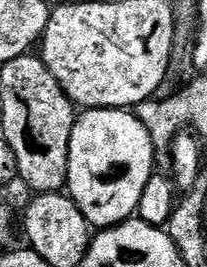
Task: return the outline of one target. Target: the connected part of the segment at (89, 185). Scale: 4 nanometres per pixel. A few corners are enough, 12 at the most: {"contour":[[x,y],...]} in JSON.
{"contour":[[130,110],[75,117],[66,186],[94,228],[138,213],[156,173]]}

